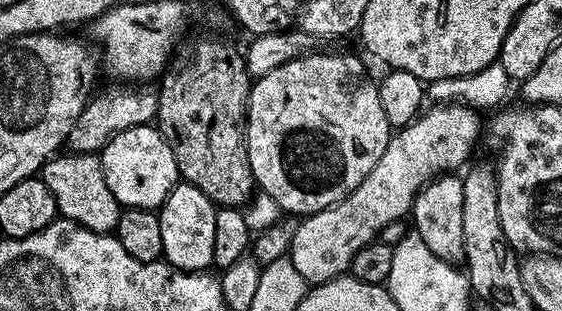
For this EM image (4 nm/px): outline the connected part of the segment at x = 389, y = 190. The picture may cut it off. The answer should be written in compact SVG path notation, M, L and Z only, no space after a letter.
M435 103L430 107L431 110L428 108L420 112L415 120L404 125L392 136L391 141L385 147L385 155L377 159L373 171L369 171L369 175L361 179L361 183L348 197L321 211L304 216L299 221L297 231L291 240L289 256L298 274L303 276L307 283L320 285L331 281L334 277L344 276L351 268L353 255L357 255L361 247L376 240L382 229L389 226L389 223L393 223L394 220L404 220L410 214L415 197L428 181L440 171L462 170L472 160L470 159L471 152L474 151L475 144L479 141L480 114L470 105L458 103Z

